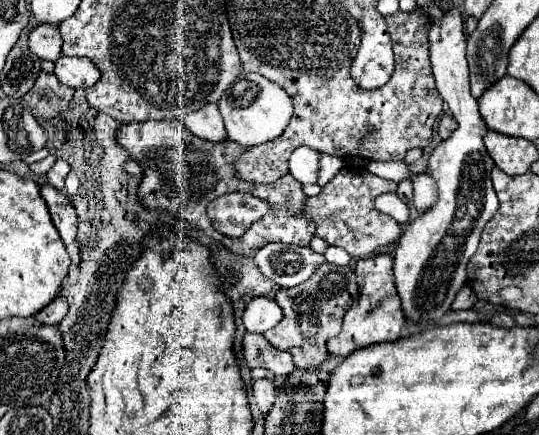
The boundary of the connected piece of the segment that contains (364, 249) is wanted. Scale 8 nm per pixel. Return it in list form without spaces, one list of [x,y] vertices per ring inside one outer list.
[[[346,165],[340,169],[338,175],[334,175],[332,181],[328,181],[322,187],[320,195],[306,199],[300,215],[306,215],[310,221],[316,223],[316,233],[314,233],[316,237],[324,239],[328,245],[346,249],[354,259],[364,259],[384,251],[388,245],[398,241],[402,233],[400,225],[392,217],[376,211],[374,207],[374,199],[378,195],[396,193],[396,189],[398,183],[380,179],[370,171],[366,171],[366,167]]]

